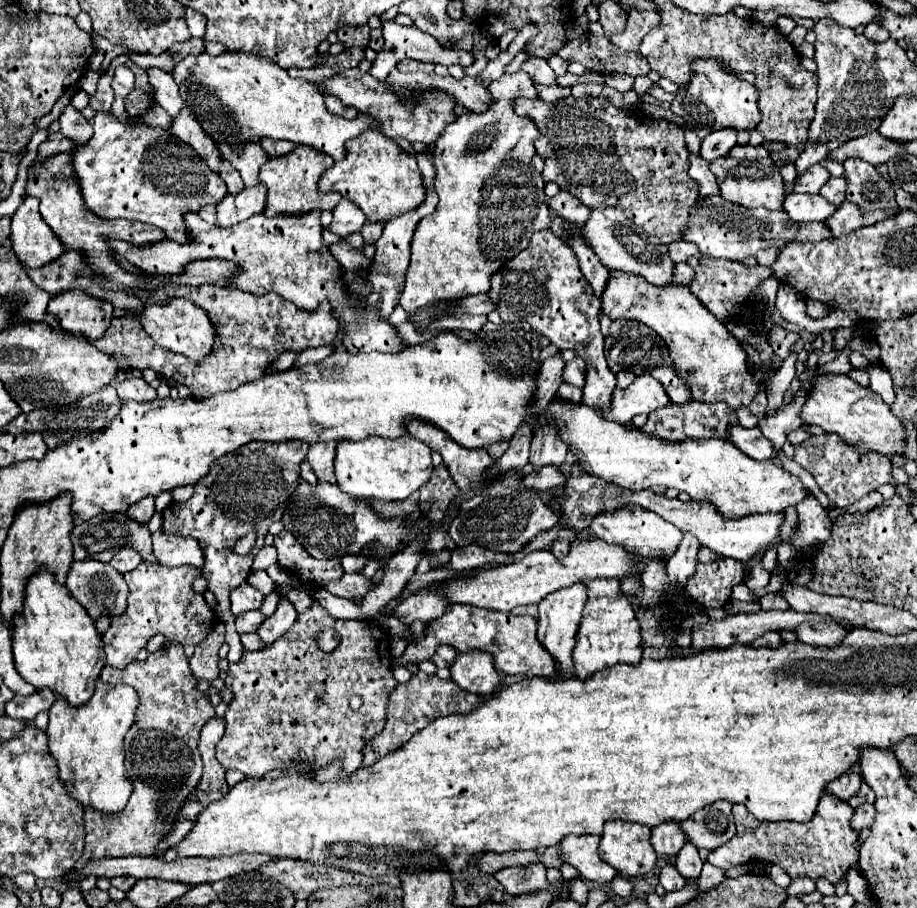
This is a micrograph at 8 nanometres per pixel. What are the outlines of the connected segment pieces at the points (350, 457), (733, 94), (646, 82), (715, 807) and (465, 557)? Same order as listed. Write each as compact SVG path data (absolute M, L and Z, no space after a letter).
M410 434L394 440L366 438L360 442L340 442L334 464L336 484L342 492L374 500L406 500L430 480L434 468L430 460L430 448Z
M700 60L692 62L694 76L690 78L688 90L678 90L672 112L686 120L688 128L692 128L700 138L706 138L710 132L722 130L722 128L734 128L734 130L754 130L760 122L762 114L758 110L758 94L756 86L740 80L736 74L724 70L720 62L712 60Z
M640 76L634 82L634 92L638 94L638 102L642 102L642 98L648 94L648 90L654 86L654 82L648 76Z
M714 802L692 814L692 818L680 822L686 840L690 840L698 850L716 850L718 846L732 840L736 834L732 804L730 802Z
M468 546L468 548L458 548L452 554L450 566L462 572L462 570L474 570L474 568L484 568L484 566L488 568L488 566L494 566L496 562L498 562L496 552L490 552L480 546Z

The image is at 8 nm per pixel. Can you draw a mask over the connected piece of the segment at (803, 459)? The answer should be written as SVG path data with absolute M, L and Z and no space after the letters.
M820 434L810 436L806 442L798 444L794 460L814 476L834 508L842 510L862 496L874 492L882 484L896 486L892 478L892 464L886 458L880 458L880 454L868 454L868 458L862 456L864 454L856 454L856 450L852 450L850 446L844 446L844 440L836 438L836 434Z

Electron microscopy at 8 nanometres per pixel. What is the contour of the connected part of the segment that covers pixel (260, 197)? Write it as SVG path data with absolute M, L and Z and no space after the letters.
M256 184L252 188L244 188L240 194L228 194L228 198L224 198L224 202L220 202L220 206L216 206L218 210L218 224L222 228L230 228L236 226L244 220L248 220L254 214L264 212L266 208L266 190L264 186Z

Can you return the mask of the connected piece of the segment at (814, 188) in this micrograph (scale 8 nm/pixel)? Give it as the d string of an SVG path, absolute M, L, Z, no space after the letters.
M822 164L812 166L812 170L808 170L808 174L796 178L796 186L794 192L808 192L808 194L818 194L820 188L828 182L830 174L828 170L824 170Z

